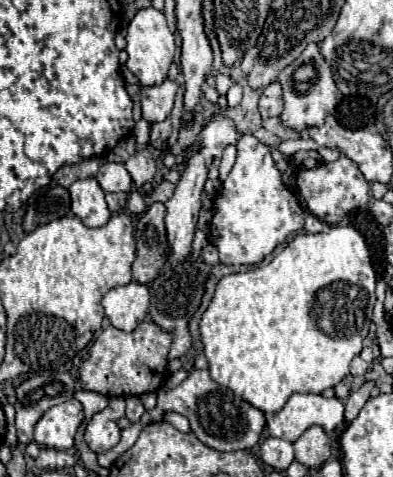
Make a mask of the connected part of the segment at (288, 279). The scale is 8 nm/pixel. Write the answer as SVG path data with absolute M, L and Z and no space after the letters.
M335 225L329 231L317 233L317 235L301 233L291 243L287 243L287 247L277 248L270 257L269 260L265 258L261 263L253 265L245 273L233 273L221 277L215 287L213 299L199 321L199 335L201 335L201 343L203 343L203 353L209 363L211 379L215 383L231 389L235 395L241 395L243 401L251 403L253 407L257 407L263 413L281 411L293 393L323 393L325 389L335 387L339 381L343 381L349 375L351 359L355 355L359 355L363 349L363 339L369 333L369 323L371 323L373 305L375 305L375 271L371 265L369 249L367 249L361 233L357 229L353 229L351 225L347 225L347 227Z

